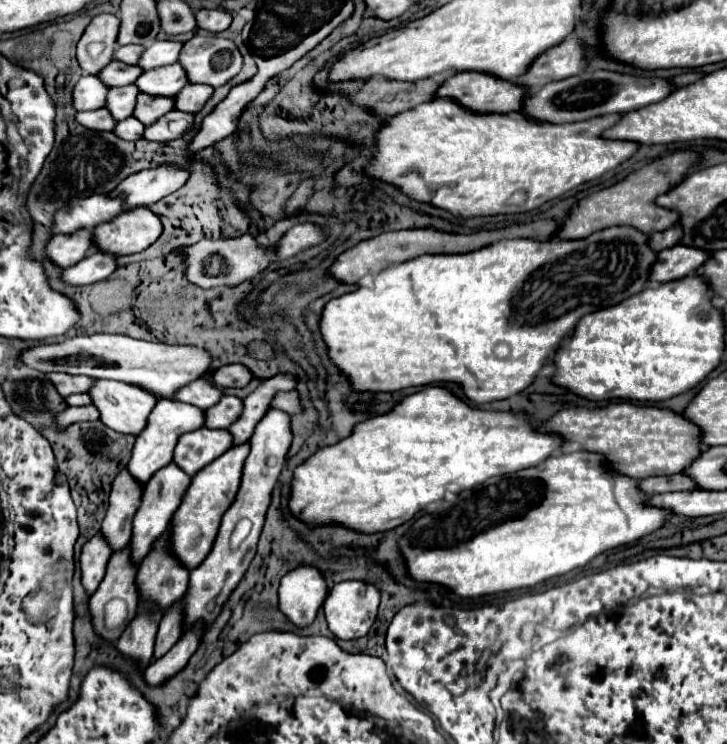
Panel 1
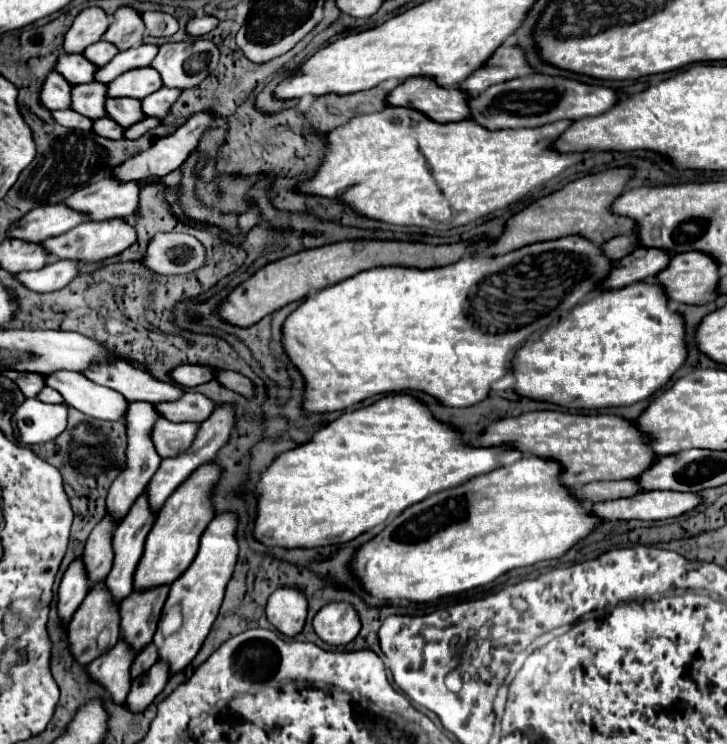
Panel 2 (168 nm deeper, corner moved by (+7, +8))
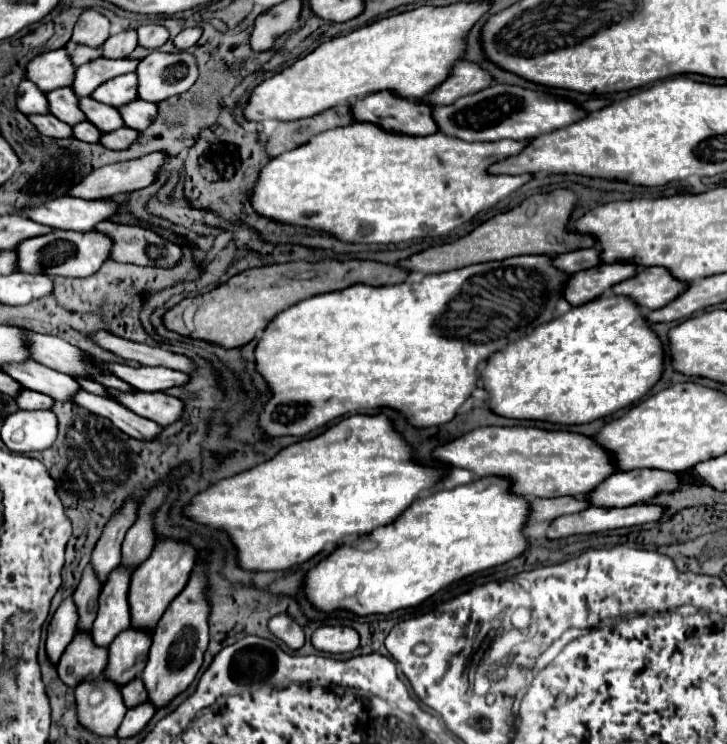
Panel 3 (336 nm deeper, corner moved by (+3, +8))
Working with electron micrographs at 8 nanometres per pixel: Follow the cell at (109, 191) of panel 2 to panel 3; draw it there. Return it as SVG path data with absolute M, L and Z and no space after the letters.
M60 196L38 204L38 208L26 208L22 216L50 226L54 230L74 230L90 232L98 222L106 220L118 210L118 204L110 200L82 200L72 196Z

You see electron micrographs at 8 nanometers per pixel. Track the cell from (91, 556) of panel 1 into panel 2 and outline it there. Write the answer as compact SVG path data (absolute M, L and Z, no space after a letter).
M76 558L64 572L58 590L58 614L62 620L70 622L88 590L90 584L86 584L86 572L82 572L82 558Z

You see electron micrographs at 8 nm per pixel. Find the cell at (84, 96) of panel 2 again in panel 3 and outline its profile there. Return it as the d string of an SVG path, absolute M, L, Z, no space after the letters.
M70 88L50 90L50 92L46 92L46 100L48 100L50 114L56 116L58 120L62 120L70 126L84 120L82 110L78 108L78 96Z

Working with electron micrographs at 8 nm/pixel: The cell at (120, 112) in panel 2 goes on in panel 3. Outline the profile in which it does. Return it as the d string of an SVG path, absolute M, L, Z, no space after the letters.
M90 96L80 98L78 104L80 104L86 120L88 120L90 124L94 124L100 132L112 132L112 130L118 130L118 128L124 126L122 116L120 116L118 110L112 108L112 106L100 104L100 102L92 100Z

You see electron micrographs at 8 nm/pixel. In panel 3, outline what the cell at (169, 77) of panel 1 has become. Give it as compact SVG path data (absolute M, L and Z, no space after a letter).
M122 74L116 78L110 78L108 82L100 84L94 92L92 98L96 102L108 104L108 106L124 106L136 98L136 74Z

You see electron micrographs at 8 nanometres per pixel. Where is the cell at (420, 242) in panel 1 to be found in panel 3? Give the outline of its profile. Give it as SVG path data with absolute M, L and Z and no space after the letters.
M348 260L348 262L288 262L288 264L274 264L264 268L252 268L246 270L228 282L220 284L208 294L184 298L180 304L172 306L164 316L162 322L170 332L176 332L180 336L190 336L198 340L206 340L212 344L218 344L222 348L240 348L246 346L250 340L254 340L266 324L288 306L306 300L310 296L344 290L354 284L368 284L368 286L390 286L400 284L408 278L408 272L380 264L380 262L360 262L360 260Z

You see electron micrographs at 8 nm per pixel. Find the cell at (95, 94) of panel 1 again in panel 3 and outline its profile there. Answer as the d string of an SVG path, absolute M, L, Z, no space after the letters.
M22 80L18 84L18 100L16 108L22 114L46 114L48 112L48 100L42 90L38 90L30 80Z

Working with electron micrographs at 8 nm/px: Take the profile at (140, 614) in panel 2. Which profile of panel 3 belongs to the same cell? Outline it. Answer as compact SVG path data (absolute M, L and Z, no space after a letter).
M124 630L108 646L108 664L104 668L106 680L114 680L120 688L142 674L152 644L152 634L142 630Z

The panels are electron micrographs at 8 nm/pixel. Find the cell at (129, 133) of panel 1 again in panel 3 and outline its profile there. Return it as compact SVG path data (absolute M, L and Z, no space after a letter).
M84 120L84 122L74 126L74 138L82 140L82 142L98 142L100 140L100 132L98 132L98 128L94 128L94 124Z

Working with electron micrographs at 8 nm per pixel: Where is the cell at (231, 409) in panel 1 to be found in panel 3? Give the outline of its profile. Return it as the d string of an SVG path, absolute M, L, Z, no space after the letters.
M106 388L106 392L124 408L160 426L168 426L182 416L182 402L178 398L166 396L164 392L118 392L110 388Z

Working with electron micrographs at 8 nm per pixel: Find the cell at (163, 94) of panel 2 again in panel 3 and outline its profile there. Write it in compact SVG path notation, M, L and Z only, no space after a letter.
M134 100L134 102L118 108L118 112L120 112L122 120L124 120L124 126L130 126L130 128L142 132L142 128L148 128L150 122L154 120L156 104Z

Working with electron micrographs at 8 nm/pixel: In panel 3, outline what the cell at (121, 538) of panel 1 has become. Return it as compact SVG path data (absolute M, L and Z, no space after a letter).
M88 566L82 574L82 580L72 596L74 604L76 604L76 610L78 610L78 626L76 630L78 632L90 632L92 628L92 622L96 618L96 612L98 612L98 596L100 596L100 582L98 578L94 578L94 572L92 572L92 566Z

